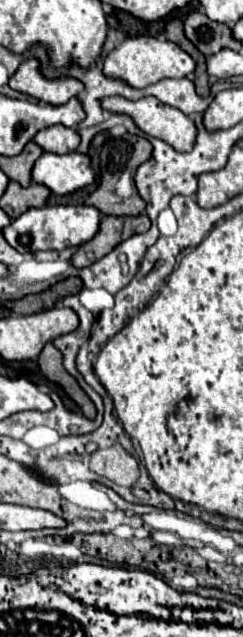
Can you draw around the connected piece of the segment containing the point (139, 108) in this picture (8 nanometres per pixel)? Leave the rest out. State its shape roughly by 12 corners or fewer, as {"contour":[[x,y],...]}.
{"contour":[[156,97],[102,99],[102,109],[128,115],[146,135],[190,151],[194,123]]}

